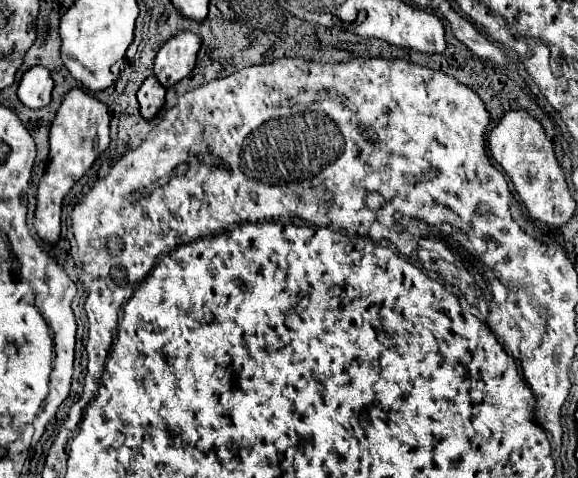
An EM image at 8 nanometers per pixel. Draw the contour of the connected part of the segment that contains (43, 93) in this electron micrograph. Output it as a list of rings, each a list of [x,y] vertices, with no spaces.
[[[32,67],[22,75],[22,81],[18,85],[18,99],[22,105],[30,109],[40,109],[50,103],[54,81],[50,77],[50,71],[46,67]]]

